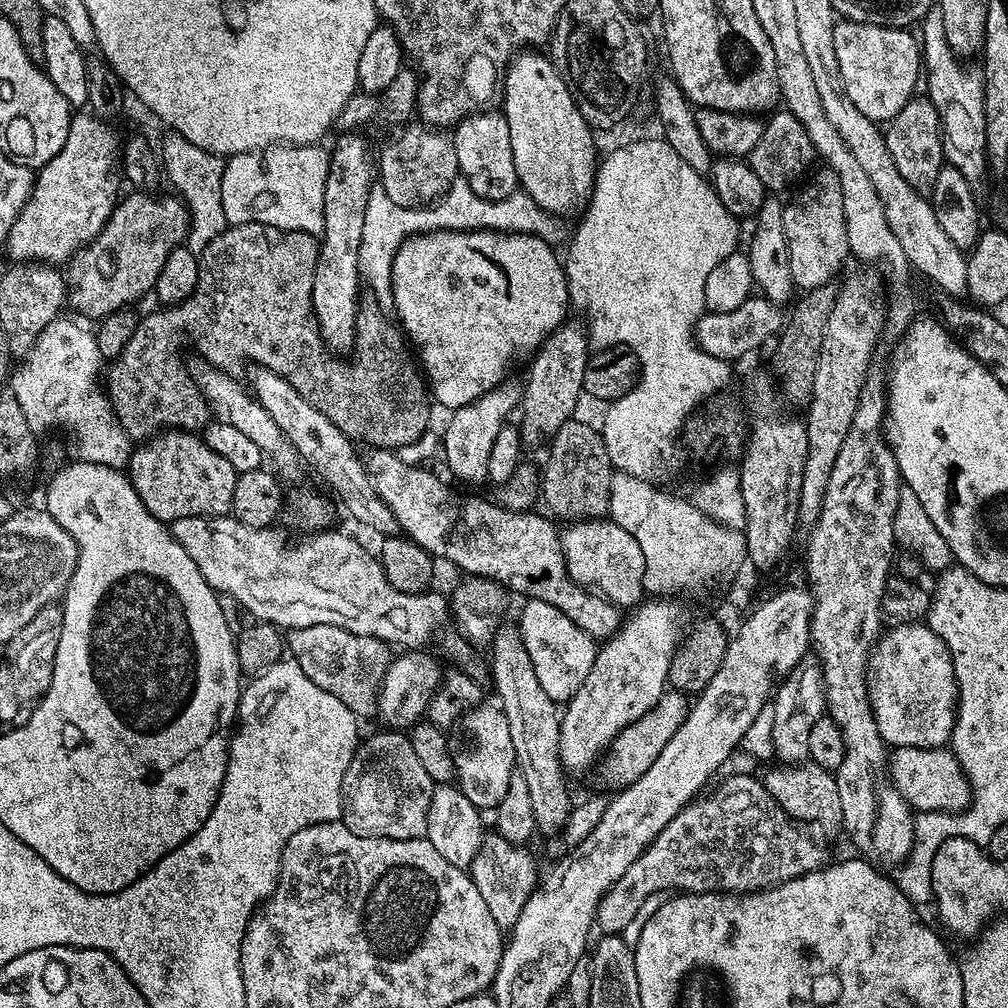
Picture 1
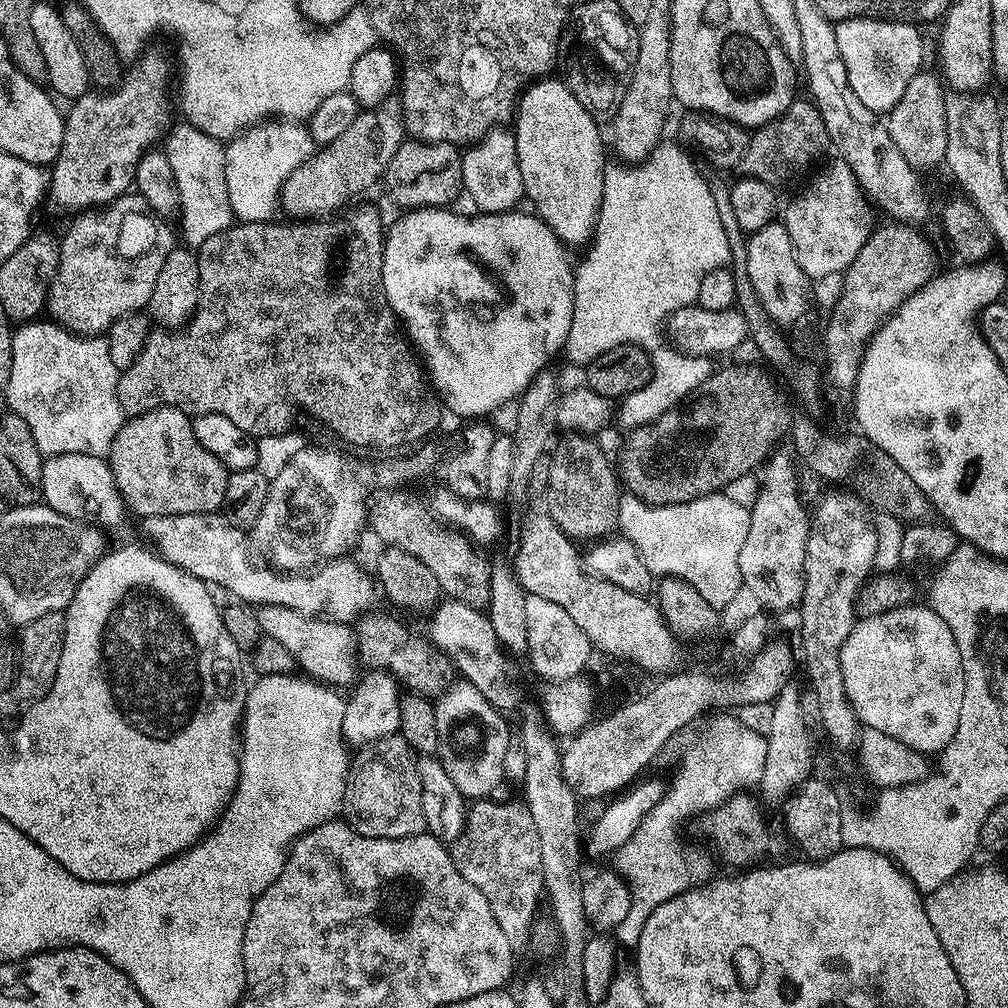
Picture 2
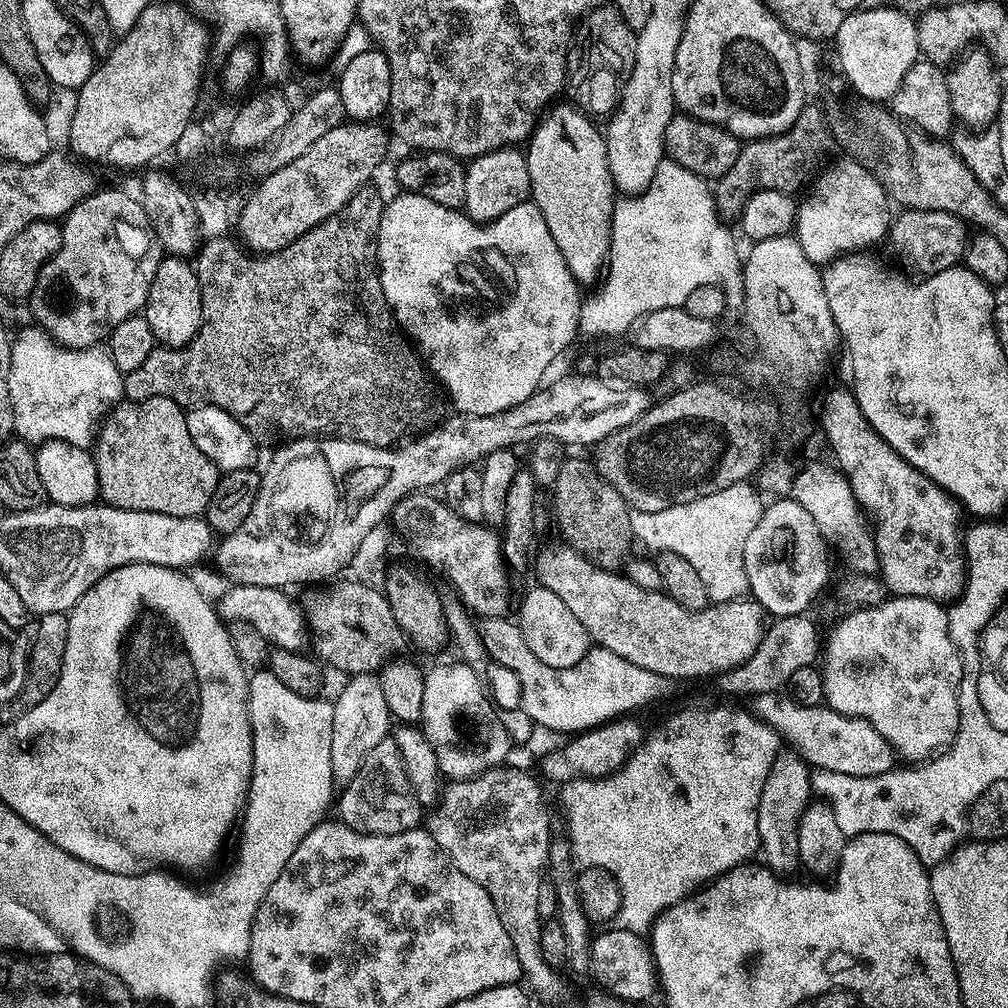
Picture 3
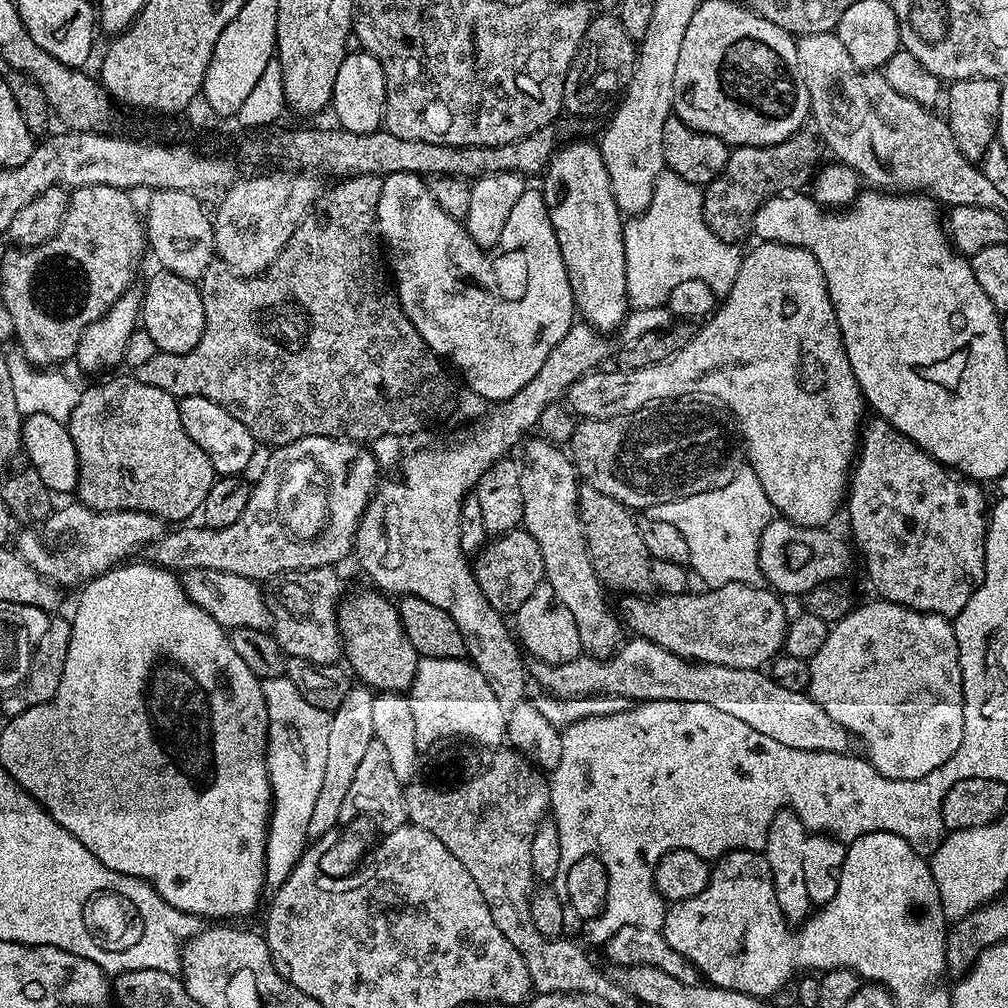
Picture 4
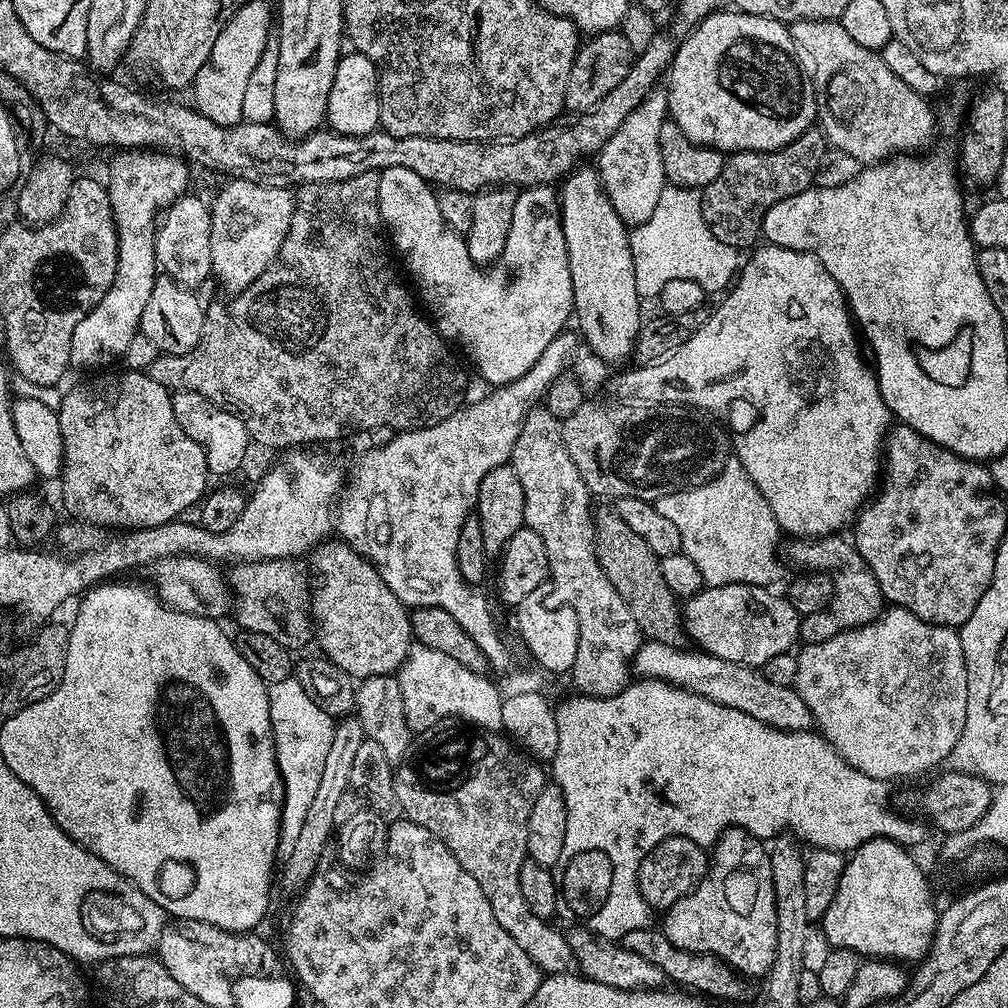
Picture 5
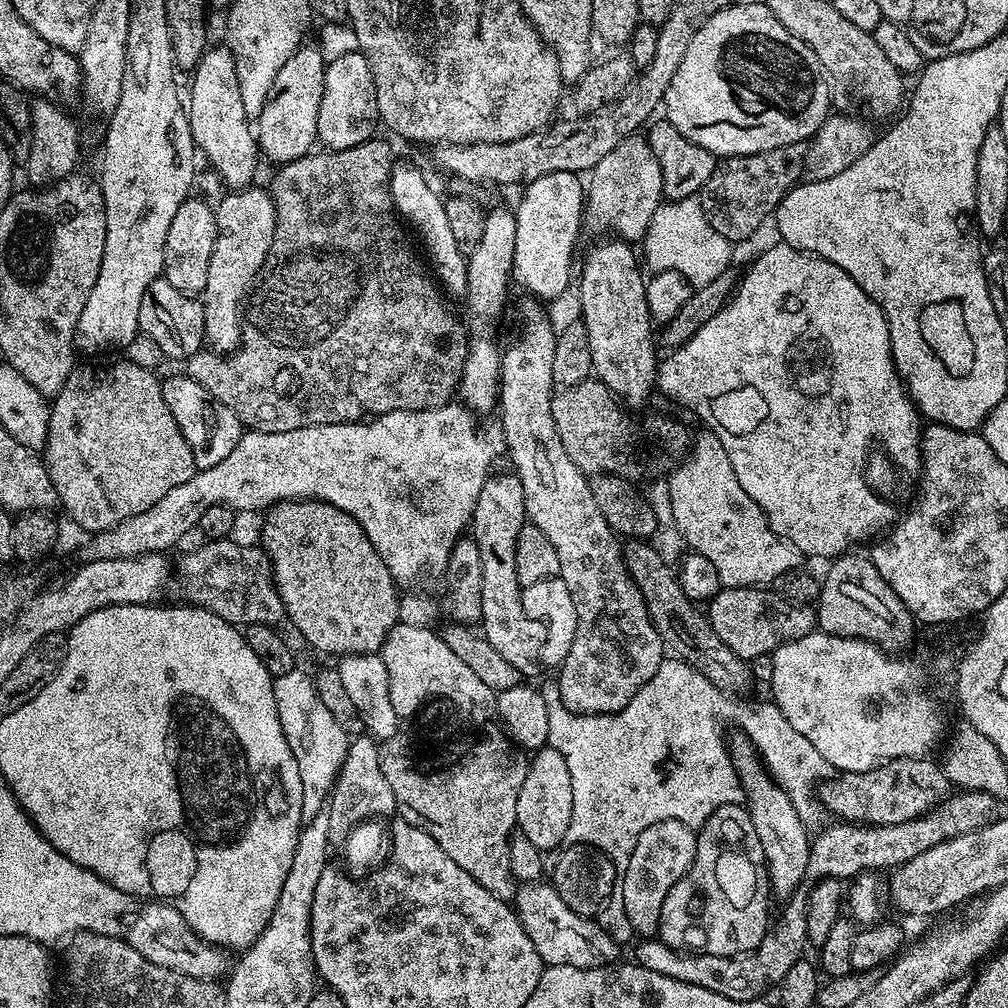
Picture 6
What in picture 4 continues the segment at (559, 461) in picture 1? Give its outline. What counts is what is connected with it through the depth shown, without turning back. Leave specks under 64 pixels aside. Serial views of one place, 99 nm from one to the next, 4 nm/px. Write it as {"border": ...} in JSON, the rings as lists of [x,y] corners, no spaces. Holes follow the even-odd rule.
{"border":[[[584,486],[580,489],[580,525],[584,531],[584,541],[588,547],[590,554],[590,562],[594,566],[594,570],[598,574],[601,584],[612,588],[619,594],[627,594],[630,596],[644,596],[653,591],[652,582],[652,562],[646,550],[646,542],[642,542],[642,534],[640,533],[640,524],[635,520],[633,513],[624,505],[618,503],[614,498],[610,498],[610,494],[602,494],[602,490],[594,490],[593,488]]]}

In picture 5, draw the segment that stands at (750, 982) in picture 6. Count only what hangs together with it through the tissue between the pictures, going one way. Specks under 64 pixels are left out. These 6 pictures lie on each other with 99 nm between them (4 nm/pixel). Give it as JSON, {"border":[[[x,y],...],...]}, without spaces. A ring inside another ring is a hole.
{"border":[[[651,927],[642,930],[632,930],[626,934],[622,941],[624,948],[634,951],[636,954],[646,958],[648,962],[654,963],[662,970],[664,976],[678,986],[694,991],[699,995],[714,1000],[736,1000],[743,996],[743,979],[739,973],[726,961],[719,959],[706,952],[687,951],[682,947],[676,947],[669,942],[661,929]]]}

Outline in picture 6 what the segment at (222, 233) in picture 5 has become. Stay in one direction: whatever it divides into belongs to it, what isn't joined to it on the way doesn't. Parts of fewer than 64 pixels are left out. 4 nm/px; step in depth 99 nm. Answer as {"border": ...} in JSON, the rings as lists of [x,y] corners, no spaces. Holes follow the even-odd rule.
{"border":[[[256,187],[229,191],[229,196],[215,205],[218,234],[214,254],[210,254],[210,271],[206,274],[202,303],[204,339],[221,354],[235,352],[242,343],[242,305],[255,285],[274,242],[276,207],[271,195]]]}

